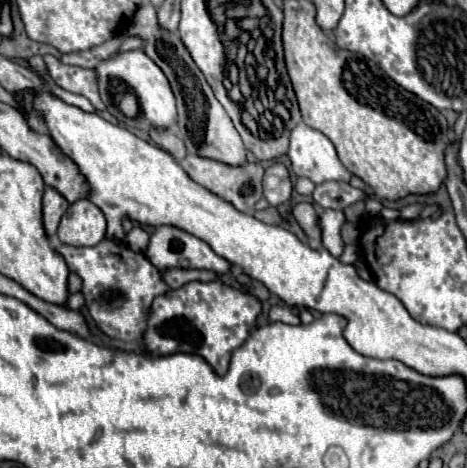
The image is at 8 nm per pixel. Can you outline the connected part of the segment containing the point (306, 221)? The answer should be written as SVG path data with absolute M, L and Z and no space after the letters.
M296 203L292 209L298 225L304 229L308 237L308 245L312 249L322 247L322 237L320 237L320 227L318 227L318 211L314 209L312 203Z

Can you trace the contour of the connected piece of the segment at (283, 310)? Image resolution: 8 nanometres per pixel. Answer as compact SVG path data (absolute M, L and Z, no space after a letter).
M274 305L270 309L270 321L282 321L282 323L300 323L300 317L292 313L288 305Z

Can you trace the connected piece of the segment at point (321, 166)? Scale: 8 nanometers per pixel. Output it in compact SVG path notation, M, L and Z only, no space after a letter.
M306 123L294 127L288 157L296 177L308 177L314 185L340 179L350 181L352 177L352 173L340 163L330 139Z

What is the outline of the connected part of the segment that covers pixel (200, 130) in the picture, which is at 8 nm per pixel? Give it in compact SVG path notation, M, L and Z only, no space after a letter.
M140 5L136 11L136 27L128 29L130 35L140 35L146 41L146 53L154 59L154 63L164 71L170 81L170 87L178 99L178 135L186 143L188 153L220 161L224 165L240 167L246 163L246 147L234 129L230 117L226 115L224 107L214 97L208 81L204 79L202 71L192 61L190 53L182 45L180 37L164 31L156 23L156 7L154 5Z

